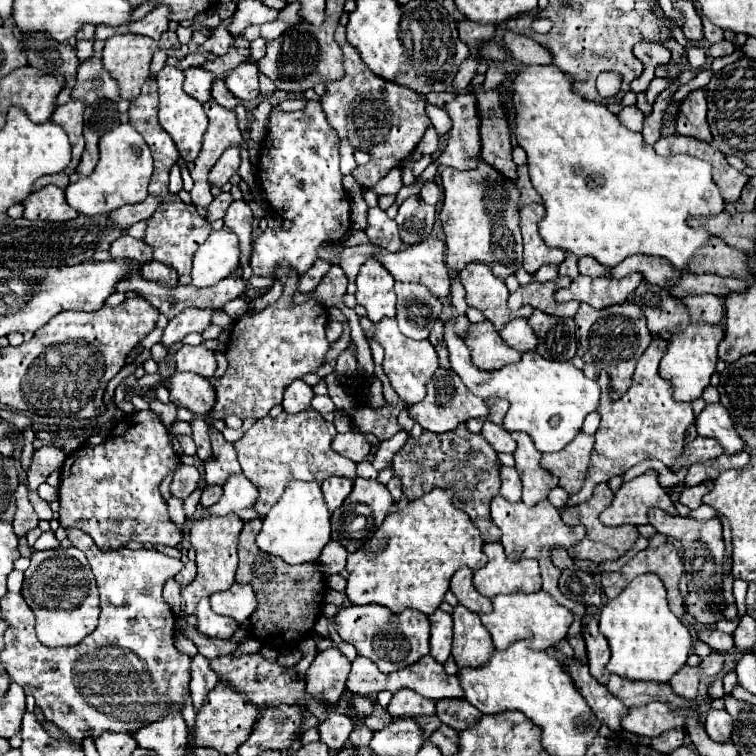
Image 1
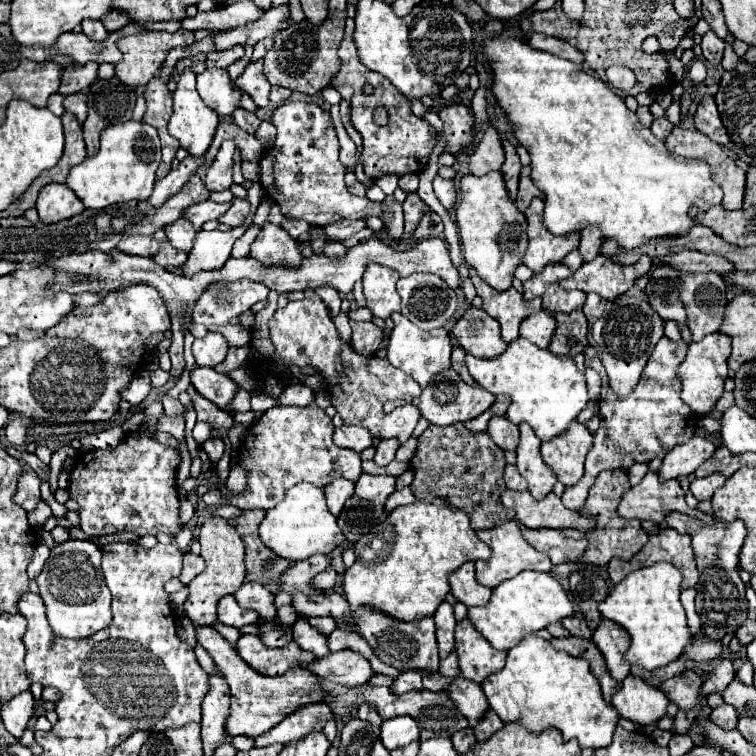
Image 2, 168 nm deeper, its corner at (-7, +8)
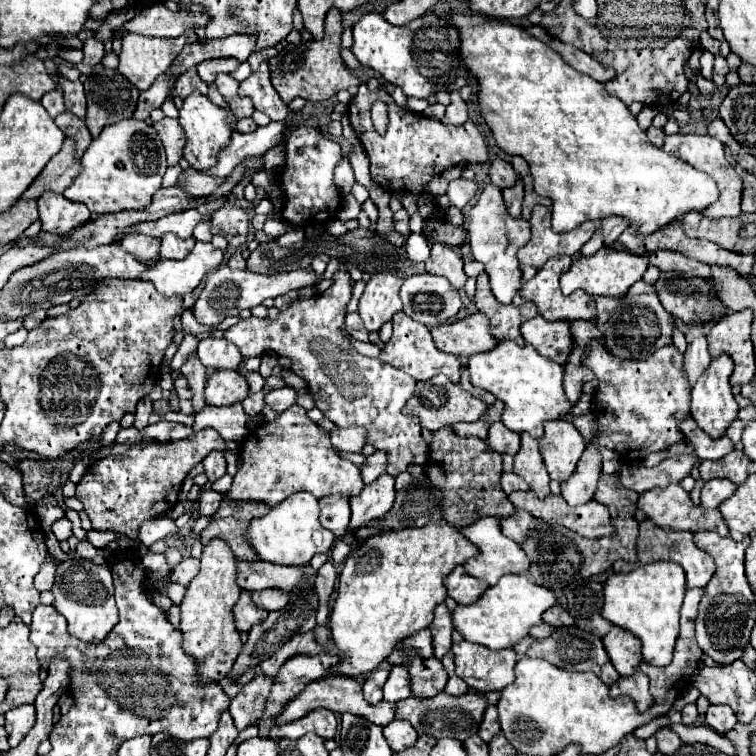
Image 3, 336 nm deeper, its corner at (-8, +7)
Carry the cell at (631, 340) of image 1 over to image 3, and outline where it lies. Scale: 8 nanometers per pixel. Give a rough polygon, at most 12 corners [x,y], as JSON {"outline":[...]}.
{"outline":[[654,285],[596,297],[606,349],[646,359],[672,345]]}

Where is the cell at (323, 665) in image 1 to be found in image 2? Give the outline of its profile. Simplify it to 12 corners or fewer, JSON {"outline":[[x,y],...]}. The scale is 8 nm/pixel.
{"outline":[[305,618],[293,624],[293,640],[315,658],[331,654],[327,638]]}

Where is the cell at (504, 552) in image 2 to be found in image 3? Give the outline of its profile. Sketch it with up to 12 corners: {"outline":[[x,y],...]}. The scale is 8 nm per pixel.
{"outline":[[482,517],[462,533],[480,551],[468,575],[496,585],[526,573],[530,559],[502,535],[498,517]]}

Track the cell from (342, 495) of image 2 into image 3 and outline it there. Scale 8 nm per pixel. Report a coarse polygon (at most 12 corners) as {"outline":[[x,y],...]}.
{"outline":[[322,497],[320,525],[336,537],[346,535],[350,521],[348,499]]}

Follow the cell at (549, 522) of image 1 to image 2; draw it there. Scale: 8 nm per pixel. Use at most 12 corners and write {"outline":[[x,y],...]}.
{"outline":[[505,490],[501,502],[527,528],[595,528],[567,510],[555,492],[535,500]]}

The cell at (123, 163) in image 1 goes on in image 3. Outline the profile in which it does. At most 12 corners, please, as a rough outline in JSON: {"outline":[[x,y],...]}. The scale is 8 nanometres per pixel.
{"outline":[[138,119],[106,125],[64,191],[92,215],[144,209],[166,153]]}

